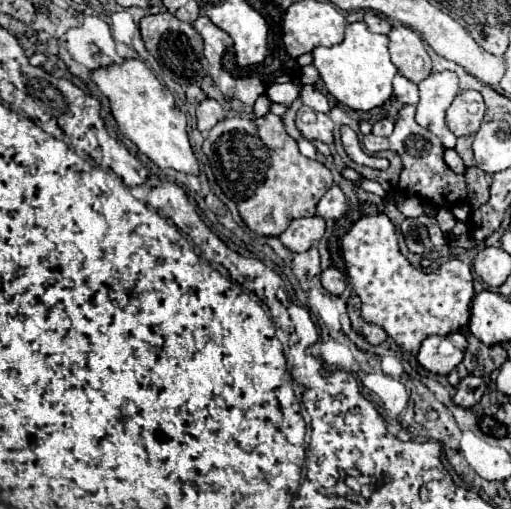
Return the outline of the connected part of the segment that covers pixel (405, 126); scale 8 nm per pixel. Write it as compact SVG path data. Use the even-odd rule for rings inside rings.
M404 105L398 111L394 133L390 137L376 137L370 133L364 137L364 145L370 153L394 151L400 155L402 171L400 171L400 179L398 179L398 189L404 195L418 197L422 201L432 201L438 207L452 207L452 205L464 201L468 195L464 175L456 175L454 171L450 171L450 167L442 159L444 157L442 141L438 141L438 137L434 137L434 133L430 133L428 129L422 129L414 121L414 109L416 109L416 105Z

